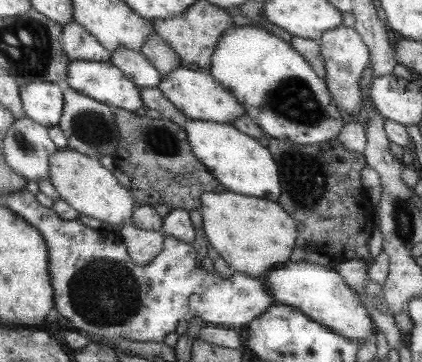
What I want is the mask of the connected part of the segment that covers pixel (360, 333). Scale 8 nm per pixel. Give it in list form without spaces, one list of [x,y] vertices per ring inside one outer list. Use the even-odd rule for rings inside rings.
[[[290,262],[273,267],[261,278],[273,296],[273,304],[286,304],[297,308],[311,320],[325,324],[338,335],[356,340],[360,346],[373,336],[373,321],[368,318],[366,310],[358,296],[342,281],[340,274],[327,266],[300,262]]]

